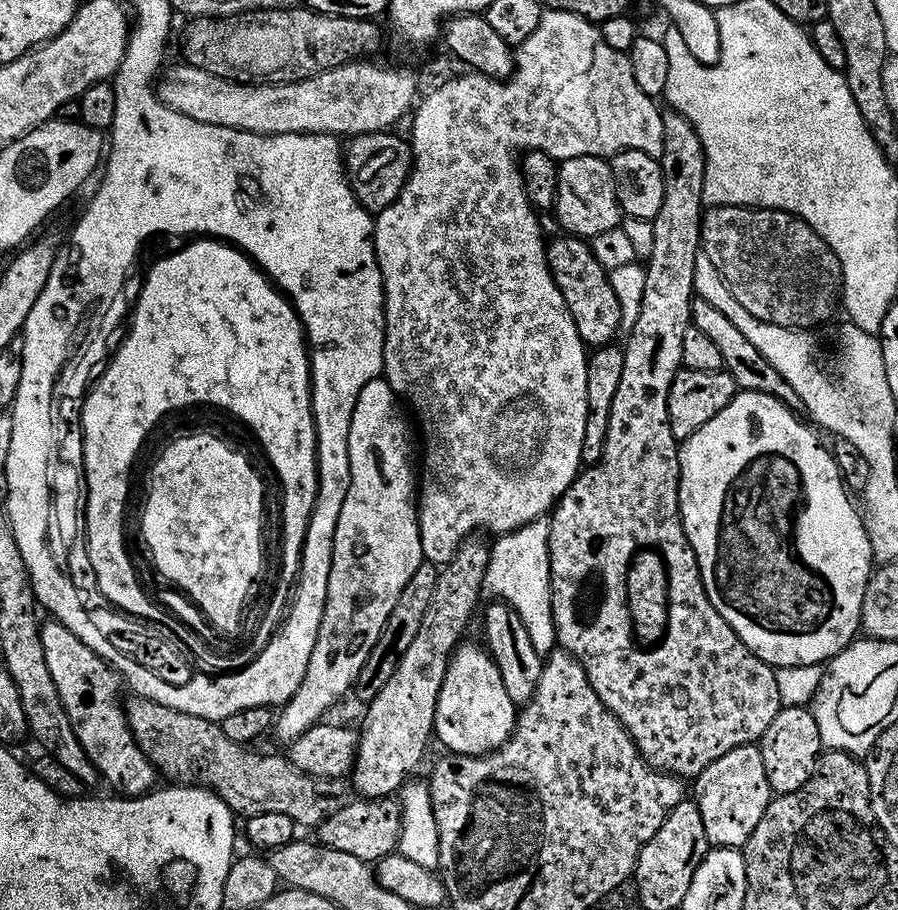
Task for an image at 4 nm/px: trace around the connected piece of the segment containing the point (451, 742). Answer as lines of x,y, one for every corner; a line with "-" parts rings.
461,643
438,686
435,737
451,754
483,758
507,742
516,729
518,706
511,700
495,659
485,648

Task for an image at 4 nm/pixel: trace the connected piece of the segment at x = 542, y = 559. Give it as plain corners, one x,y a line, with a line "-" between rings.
540,542
540,544
508,544
506,545
501,552
498,552
493,554
492,558
486,568
486,572
484,574
484,582
483,587
488,590
490,593
494,594
493,597
496,598
503,598
505,601
511,602
513,605
515,605
516,612
521,616
522,622
525,623
526,630
529,631
530,634
530,641
533,642
534,650
539,652
539,654
548,654
553,651
554,645
552,643
556,640
556,631
558,631
558,625
556,622
555,616
552,615
552,606
551,606
551,586
550,586
550,563
548,561
548,552
549,547
547,543

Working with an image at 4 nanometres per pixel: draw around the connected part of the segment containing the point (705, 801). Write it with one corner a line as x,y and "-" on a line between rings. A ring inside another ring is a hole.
750,743
738,750
730,750
730,754
718,757
699,773
698,803
704,812
709,845
716,848
743,849
773,802
772,783
764,765
766,756
756,747
755,743
-
716,788
724,791
724,800
717,804

